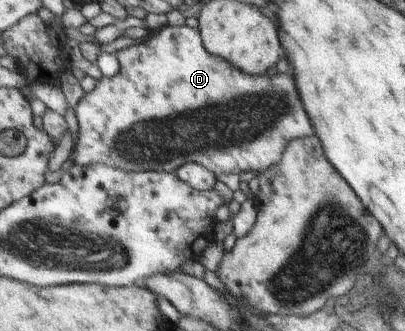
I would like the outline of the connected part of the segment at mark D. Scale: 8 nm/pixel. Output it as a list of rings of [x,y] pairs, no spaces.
[[[167,25],[154,32],[147,40],[141,41],[139,44],[134,44],[128,48],[122,48],[115,53],[116,60],[120,64],[120,70],[114,76],[102,75],[97,80],[95,88],[91,92],[85,93],[80,99],[76,107],[78,120],[78,141],[71,150],[71,159],[75,165],[81,167],[91,167],[95,164],[110,165],[114,168],[121,168],[126,171],[166,171],[171,173],[177,170],[186,163],[198,163],[210,169],[210,172],[218,174],[232,173],[240,174],[250,170],[256,172],[266,171],[274,163],[281,160],[283,152],[286,150],[286,144],[289,144],[294,139],[302,138],[303,136],[314,134],[310,120],[300,104],[294,80],[290,74],[276,74],[276,76],[260,76],[260,78],[252,78],[248,74],[242,74],[240,70],[236,70],[232,64],[224,62],[222,58],[210,56],[204,48],[201,32],[197,28],[191,28],[187,25],[171,26]]]

